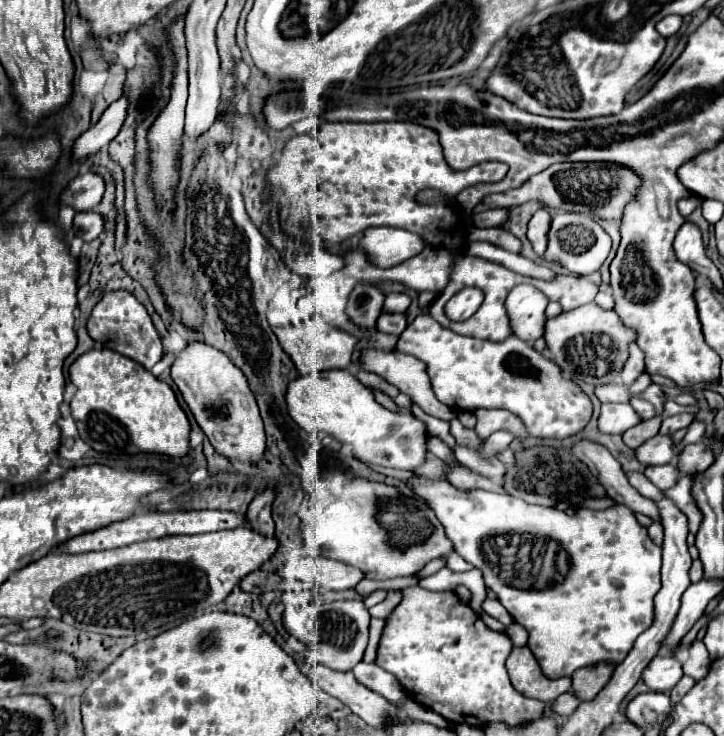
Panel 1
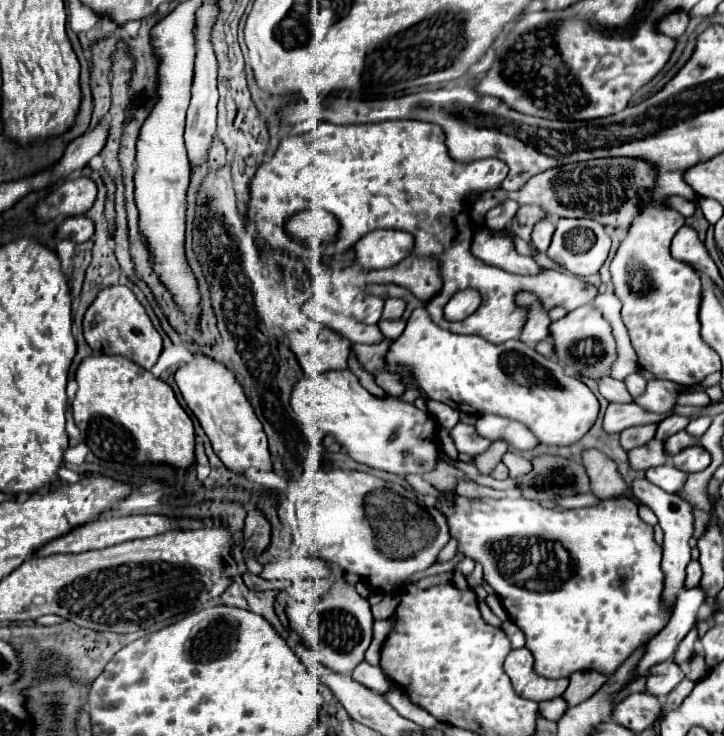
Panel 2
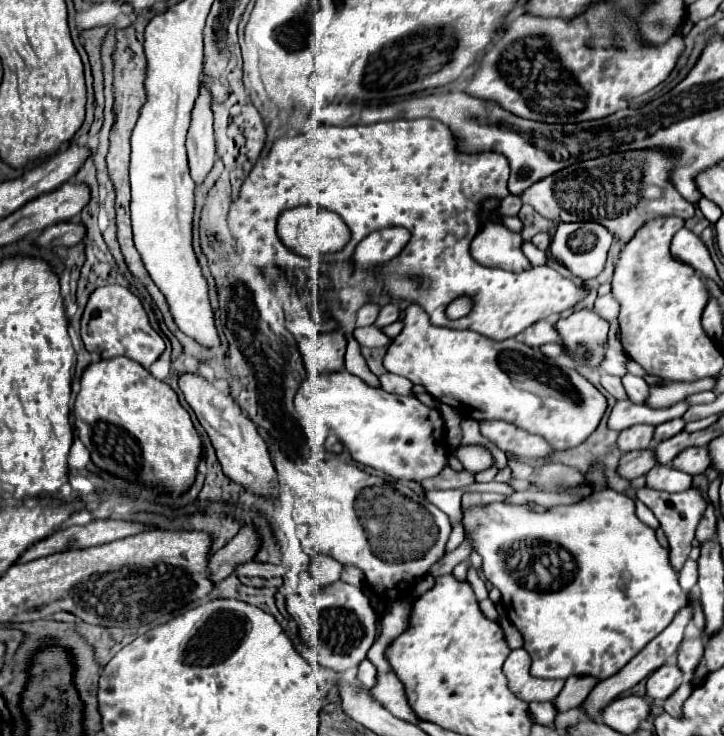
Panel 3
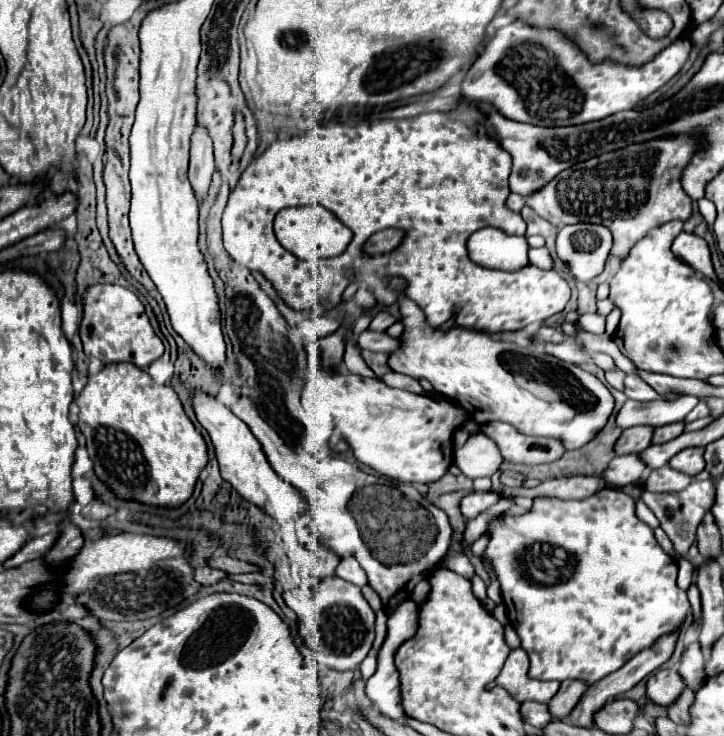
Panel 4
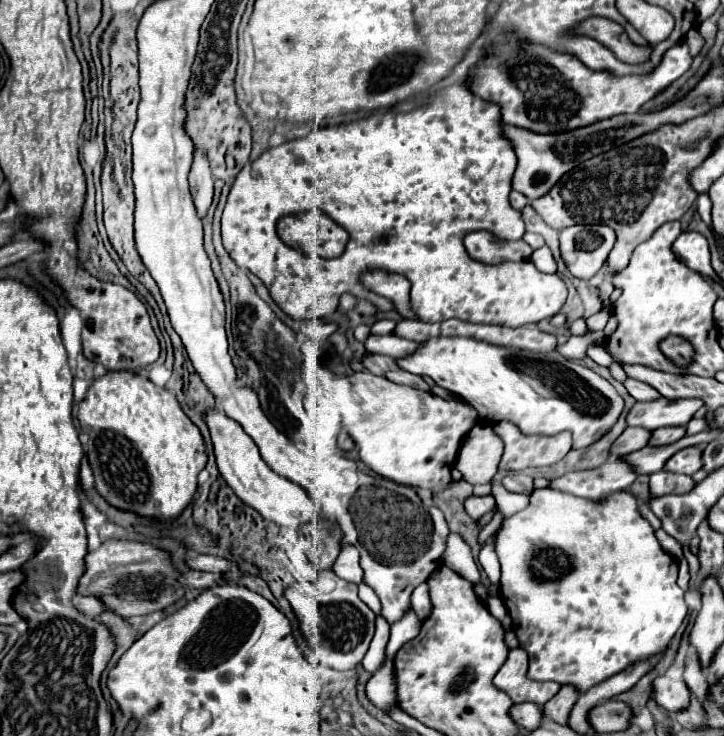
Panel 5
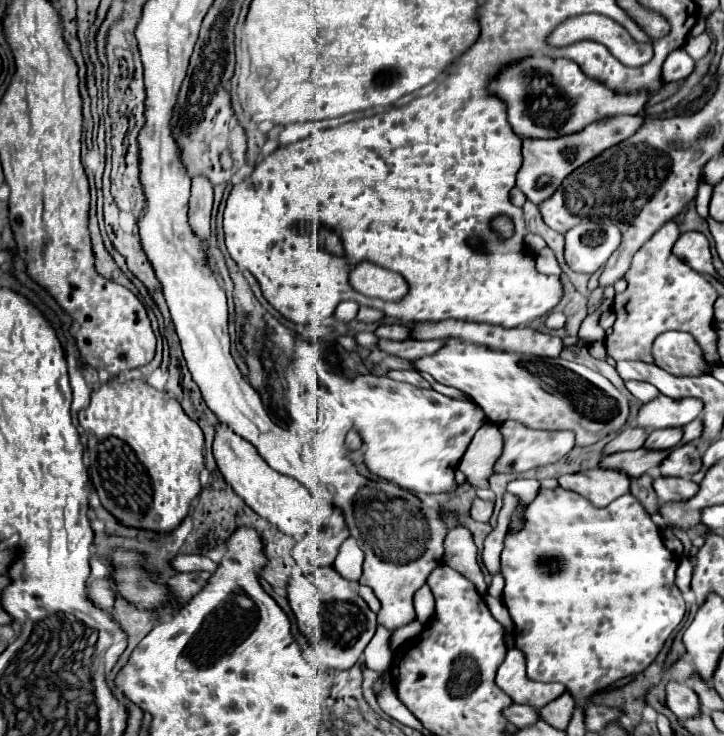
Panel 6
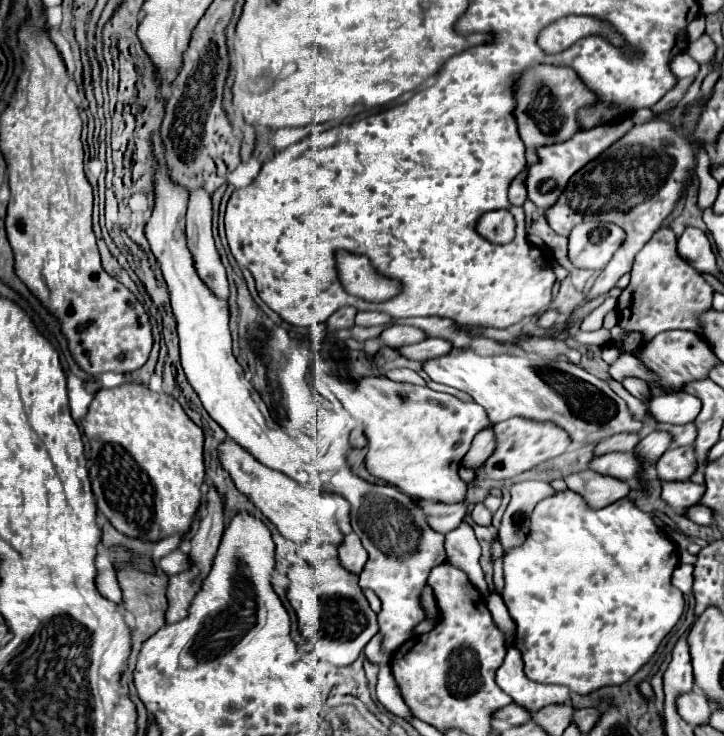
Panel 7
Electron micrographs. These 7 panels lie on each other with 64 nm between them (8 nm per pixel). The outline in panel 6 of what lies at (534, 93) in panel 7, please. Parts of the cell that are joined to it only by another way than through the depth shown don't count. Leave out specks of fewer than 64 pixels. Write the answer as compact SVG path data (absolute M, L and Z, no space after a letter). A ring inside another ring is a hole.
M532 56L518 64L508 66L496 76L496 94L504 98L508 106L508 122L520 138L556 138L584 130L590 122L616 116L636 114L644 108L644 96L614 94L596 80L582 74L576 62L558 58Z

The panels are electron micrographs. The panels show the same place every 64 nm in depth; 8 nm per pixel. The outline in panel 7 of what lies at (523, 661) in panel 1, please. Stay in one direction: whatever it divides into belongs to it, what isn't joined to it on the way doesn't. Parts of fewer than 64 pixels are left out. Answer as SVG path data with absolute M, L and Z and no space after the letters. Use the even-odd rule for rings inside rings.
M510 646L504 658L504 664L496 672L496 684L528 712L536 712L548 704L566 704L570 702L570 692L566 686L548 686L536 684L526 678L522 668L520 650Z

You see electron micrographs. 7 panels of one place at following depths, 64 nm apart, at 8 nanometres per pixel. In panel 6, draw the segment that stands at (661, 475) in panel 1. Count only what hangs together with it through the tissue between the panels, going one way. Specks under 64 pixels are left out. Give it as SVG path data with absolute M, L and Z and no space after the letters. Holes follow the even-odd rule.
M656 478L654 490L660 502L682 502L684 498L692 498L700 486L688 478Z

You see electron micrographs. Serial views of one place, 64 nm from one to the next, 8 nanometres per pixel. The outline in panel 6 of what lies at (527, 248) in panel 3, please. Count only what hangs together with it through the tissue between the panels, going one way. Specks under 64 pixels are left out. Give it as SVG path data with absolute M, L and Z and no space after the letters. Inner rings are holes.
M544 248L544 250L540 250L536 254L536 268L542 274L556 274L556 276L562 274L562 268L558 266L556 256L554 256L554 252L550 248Z

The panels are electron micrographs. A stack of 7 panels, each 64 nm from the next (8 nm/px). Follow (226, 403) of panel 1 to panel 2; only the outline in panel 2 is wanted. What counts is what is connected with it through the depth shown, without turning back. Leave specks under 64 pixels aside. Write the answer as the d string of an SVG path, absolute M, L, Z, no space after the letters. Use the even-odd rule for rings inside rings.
M194 356L190 364L178 368L176 384L182 392L184 402L198 418L206 436L210 438L216 456L224 462L224 466L230 472L244 474L244 470L248 468L256 468L260 472L272 472L266 434L262 430L262 424L254 416L252 406L248 404L232 370L206 356Z

